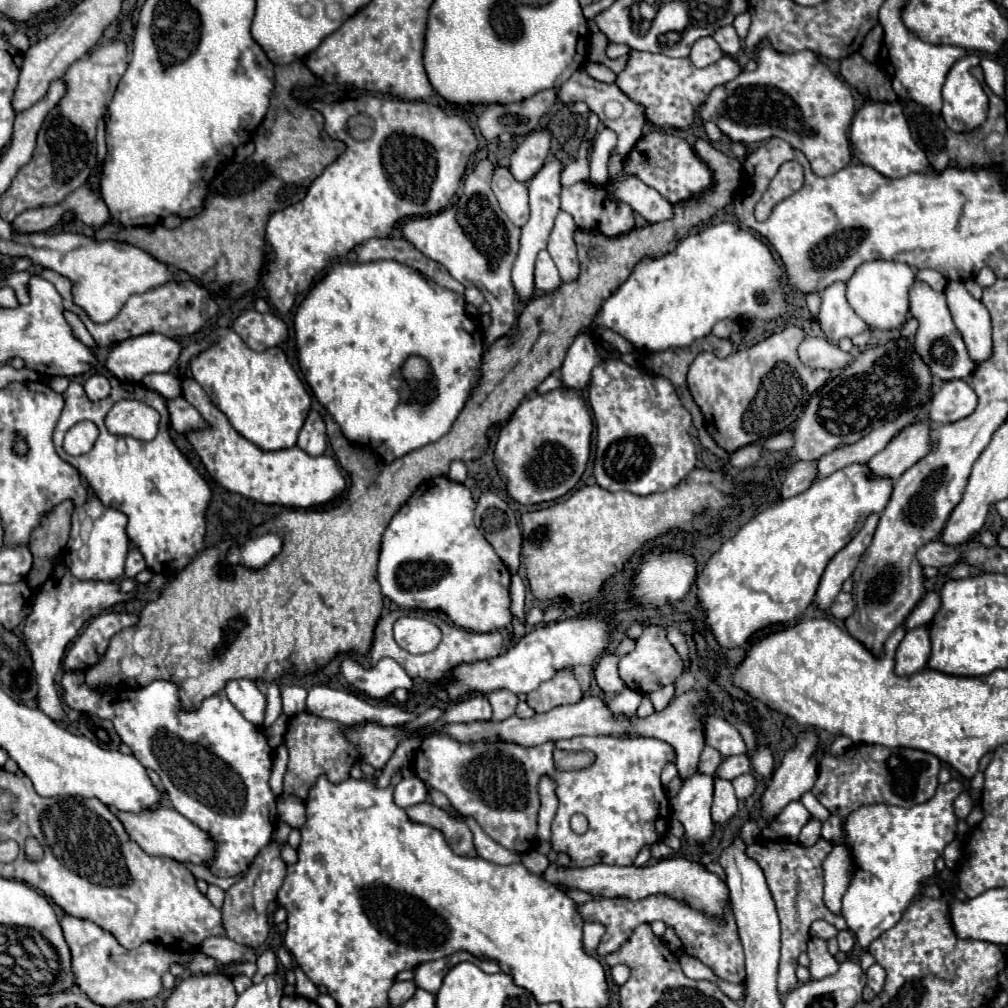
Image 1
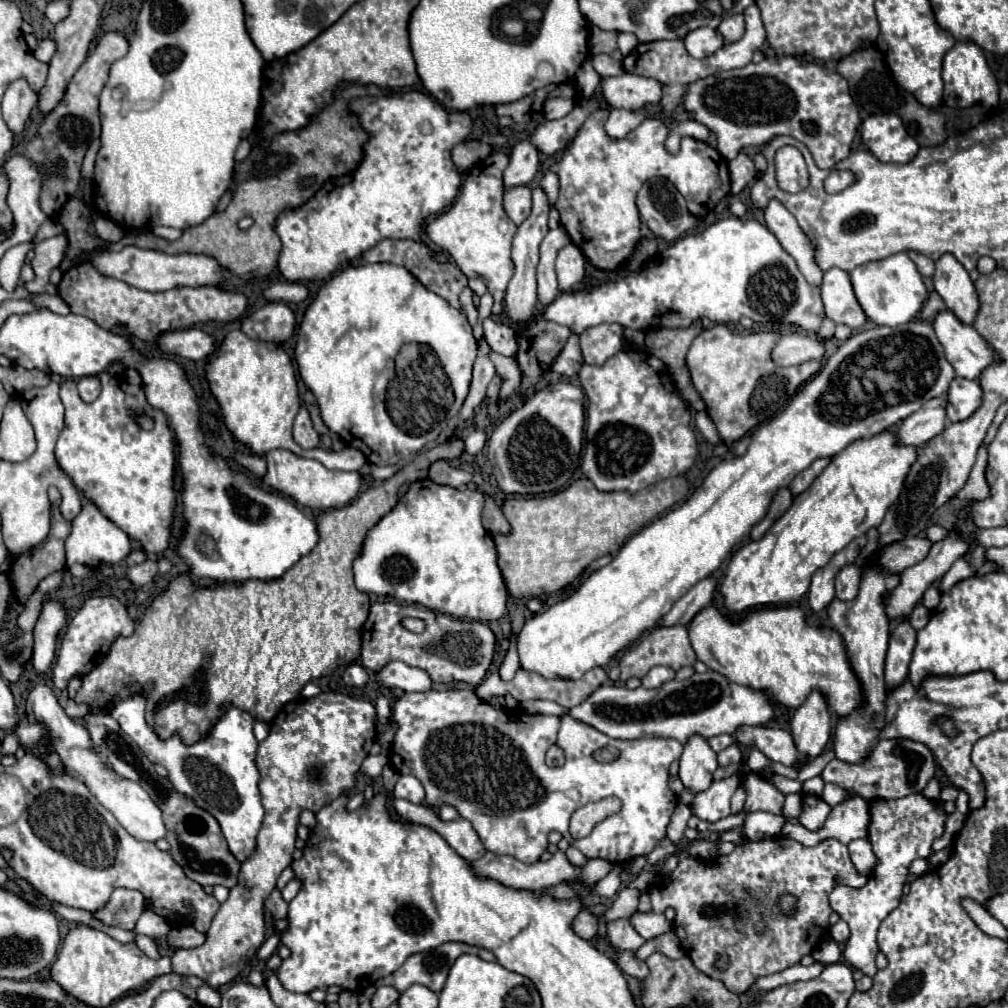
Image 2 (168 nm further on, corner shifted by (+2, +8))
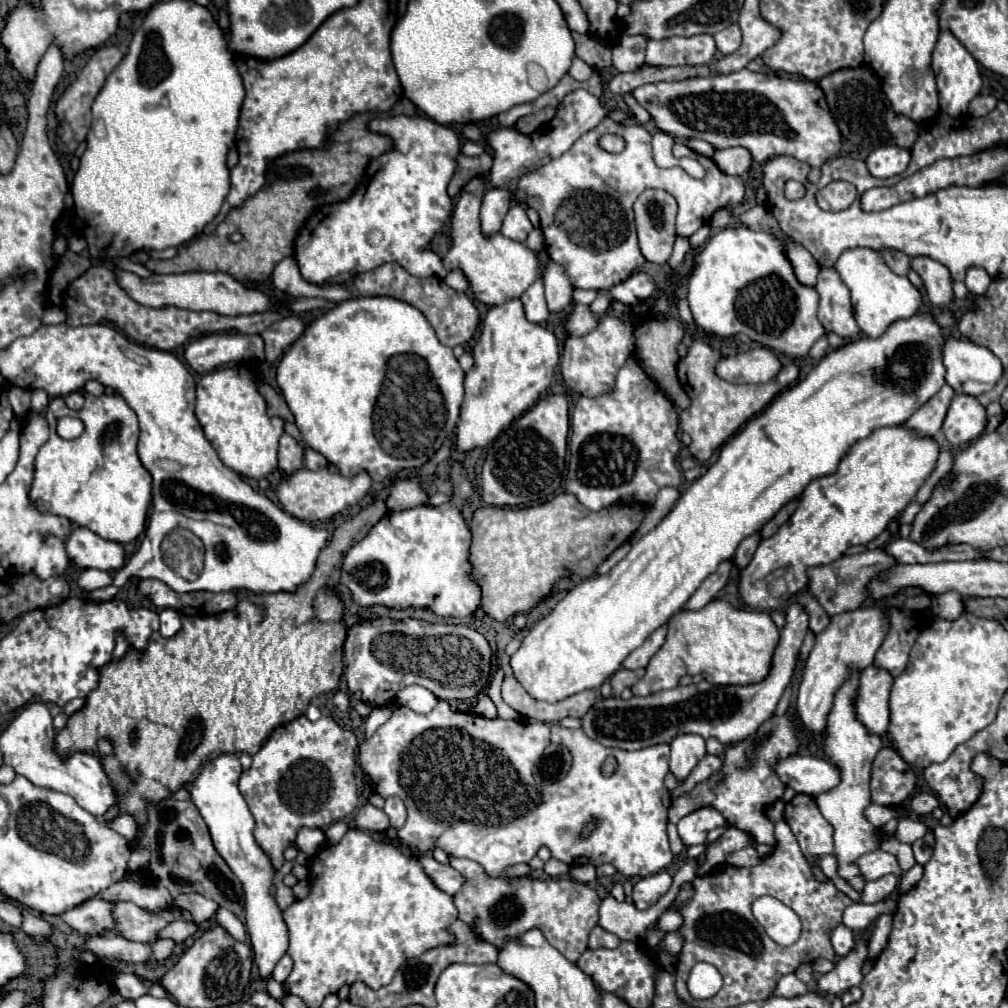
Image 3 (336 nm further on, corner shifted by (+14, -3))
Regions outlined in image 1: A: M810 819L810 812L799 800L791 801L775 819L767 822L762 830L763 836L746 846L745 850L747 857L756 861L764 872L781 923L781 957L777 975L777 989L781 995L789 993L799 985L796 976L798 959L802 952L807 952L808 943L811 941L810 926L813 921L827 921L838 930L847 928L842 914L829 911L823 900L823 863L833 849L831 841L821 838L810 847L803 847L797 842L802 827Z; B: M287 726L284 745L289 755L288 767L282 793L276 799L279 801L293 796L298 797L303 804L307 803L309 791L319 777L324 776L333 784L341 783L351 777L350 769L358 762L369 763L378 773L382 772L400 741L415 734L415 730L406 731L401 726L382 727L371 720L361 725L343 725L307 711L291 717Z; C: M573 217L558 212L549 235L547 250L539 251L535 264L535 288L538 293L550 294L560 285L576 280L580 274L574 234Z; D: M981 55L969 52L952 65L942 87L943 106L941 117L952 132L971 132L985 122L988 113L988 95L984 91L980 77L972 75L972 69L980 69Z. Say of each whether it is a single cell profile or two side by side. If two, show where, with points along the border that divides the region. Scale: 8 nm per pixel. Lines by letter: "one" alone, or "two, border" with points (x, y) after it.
A: two, border (763, 836), (766, 838), (784, 837), (796, 842)
B: two, border (356, 725), (346, 733), (346, 736), (359, 750), (361, 761)
C: two, border (547, 250), (555, 264), (562, 284)
D: one

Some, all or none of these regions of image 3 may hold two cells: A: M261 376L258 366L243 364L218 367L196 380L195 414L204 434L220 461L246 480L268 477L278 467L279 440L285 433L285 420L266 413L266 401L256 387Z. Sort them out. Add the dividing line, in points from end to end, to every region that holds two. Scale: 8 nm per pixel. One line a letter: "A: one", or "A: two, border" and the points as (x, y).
A: one

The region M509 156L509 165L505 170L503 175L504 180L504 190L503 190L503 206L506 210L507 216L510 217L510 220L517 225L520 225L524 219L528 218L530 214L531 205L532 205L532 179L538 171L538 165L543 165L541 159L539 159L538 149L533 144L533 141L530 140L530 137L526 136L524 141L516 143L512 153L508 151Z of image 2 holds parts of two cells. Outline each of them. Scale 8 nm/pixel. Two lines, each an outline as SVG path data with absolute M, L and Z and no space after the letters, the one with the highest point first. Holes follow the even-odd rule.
M526 136L524 141L516 143L512 153L508 151L509 165L503 175L504 188L518 185L532 185L532 179L538 171L538 165L543 165L539 159L538 149Z
M532 185L509 186L503 190L503 206L507 216L517 225L528 218L532 205Z

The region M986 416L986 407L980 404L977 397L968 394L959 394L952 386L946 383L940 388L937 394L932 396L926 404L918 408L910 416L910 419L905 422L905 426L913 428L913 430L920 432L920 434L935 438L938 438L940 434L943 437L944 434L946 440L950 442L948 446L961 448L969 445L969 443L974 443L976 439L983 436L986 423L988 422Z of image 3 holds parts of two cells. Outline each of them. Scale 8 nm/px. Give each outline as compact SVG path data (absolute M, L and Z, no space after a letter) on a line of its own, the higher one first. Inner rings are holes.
M944 384L937 394L932 396L926 404L918 408L910 416L910 419L905 422L905 426L913 428L920 434L938 438L941 434L942 424L946 419L948 408L950 408L950 403L956 396L956 390L949 384Z
M957 393L942 424L941 436L944 434L950 442L948 446L954 448L974 443L983 436L988 422L986 416L986 407L977 397Z

